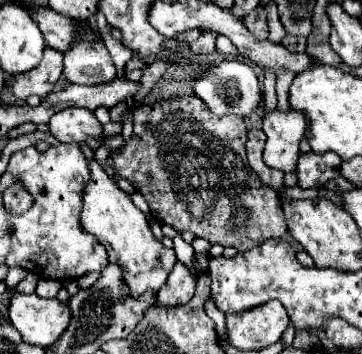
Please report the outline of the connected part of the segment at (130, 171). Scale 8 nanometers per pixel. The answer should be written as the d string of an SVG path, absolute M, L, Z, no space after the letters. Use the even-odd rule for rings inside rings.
M176 94L138 106L134 110L134 132L130 140L112 152L110 160L114 174L126 178L132 188L146 198L152 216L156 216L162 224L172 226L176 232L190 230L210 244L250 250L268 238L282 238L288 228L278 194L270 186L264 186L256 172L248 166L244 142L246 124L240 116L214 116L198 96ZM188 206L212 206L212 214L196 220L188 214Z

